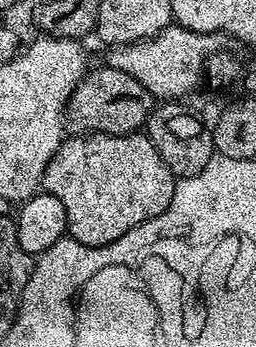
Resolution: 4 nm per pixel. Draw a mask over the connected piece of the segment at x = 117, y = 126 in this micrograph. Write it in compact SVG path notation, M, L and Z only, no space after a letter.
M102 67L90 68L86 77L78 83L69 97L67 117L70 122L78 125L78 130L91 133L135 133L146 128L149 114L155 108L155 99L139 83L127 75L127 71Z

